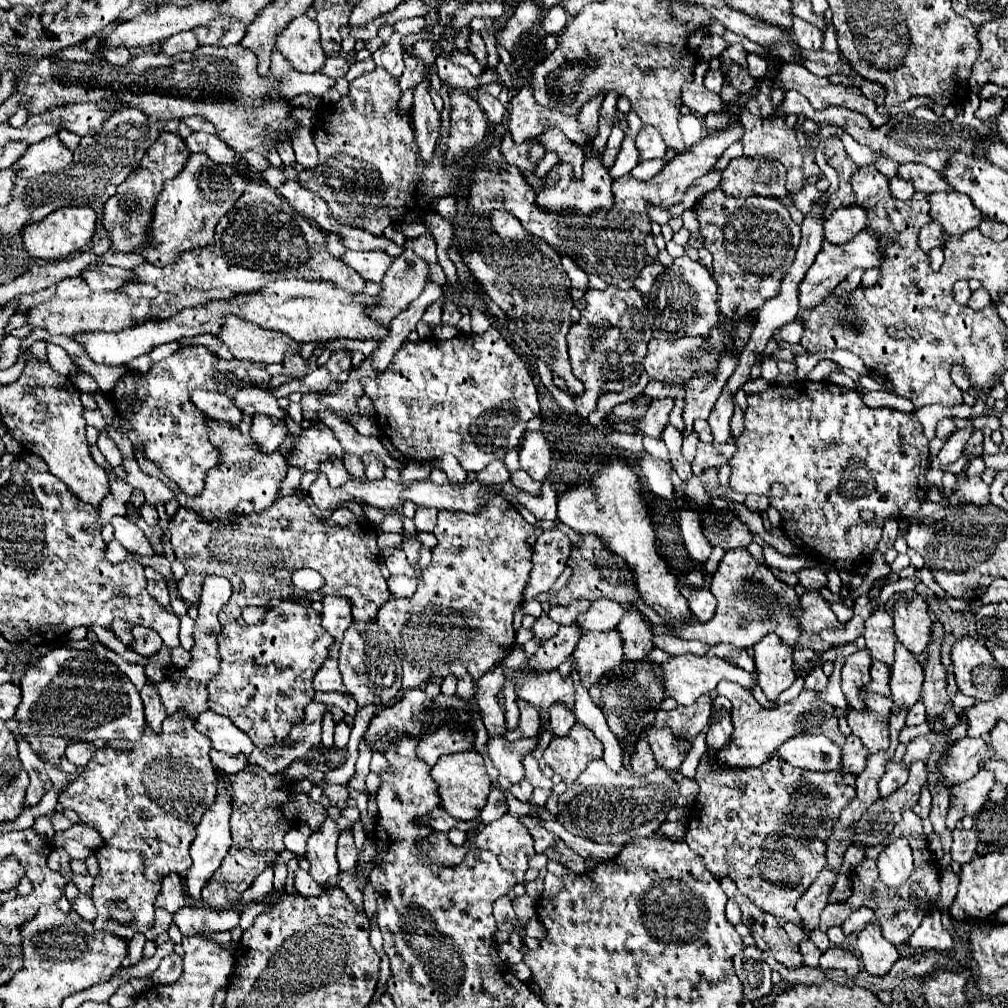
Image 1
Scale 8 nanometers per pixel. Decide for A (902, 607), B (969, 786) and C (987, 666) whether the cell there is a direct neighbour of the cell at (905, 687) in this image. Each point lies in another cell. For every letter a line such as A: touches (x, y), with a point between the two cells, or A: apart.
A: touches (907, 648)
B: apart
C: apart

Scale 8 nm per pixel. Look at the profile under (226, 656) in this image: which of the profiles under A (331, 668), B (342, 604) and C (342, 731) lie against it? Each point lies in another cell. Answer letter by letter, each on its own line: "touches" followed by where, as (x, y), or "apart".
A: touches (315, 674)
B: touches (328, 632)
C: apart

